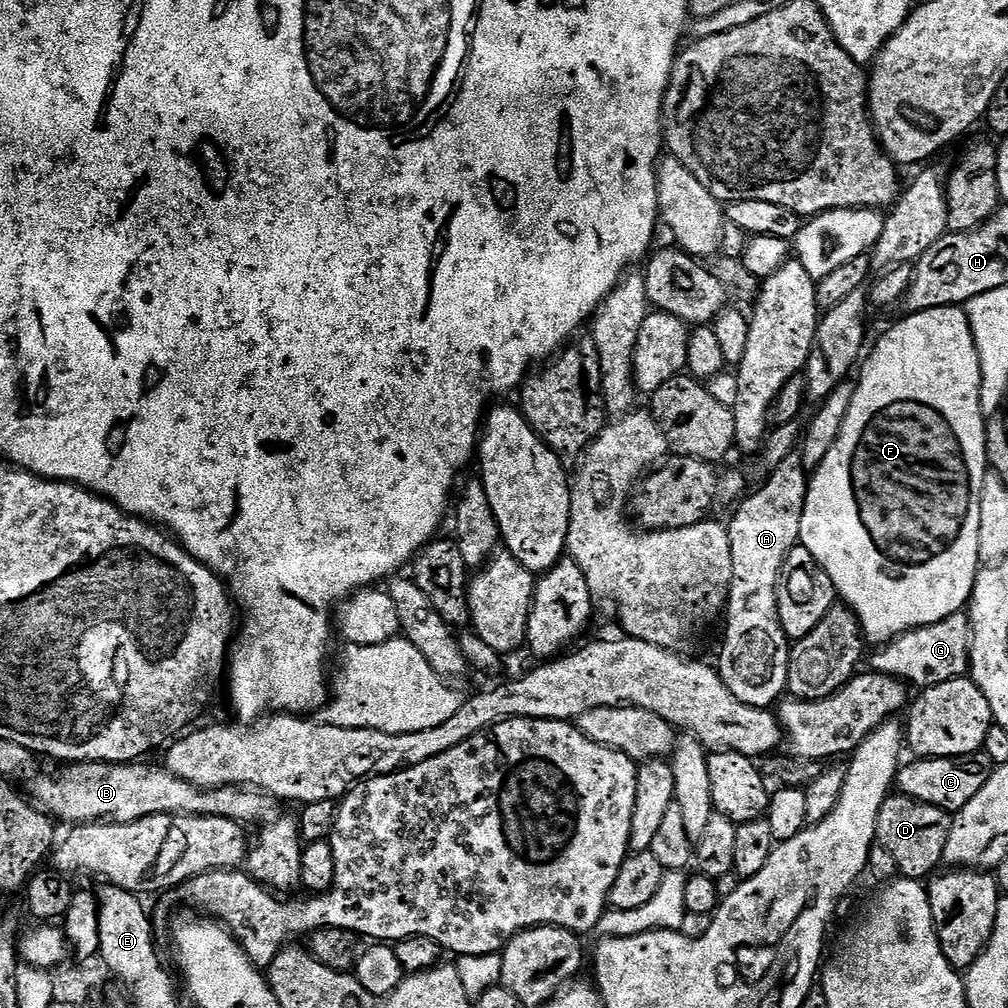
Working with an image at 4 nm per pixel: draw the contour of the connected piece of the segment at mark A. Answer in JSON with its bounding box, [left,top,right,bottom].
[718,454,810,709]

